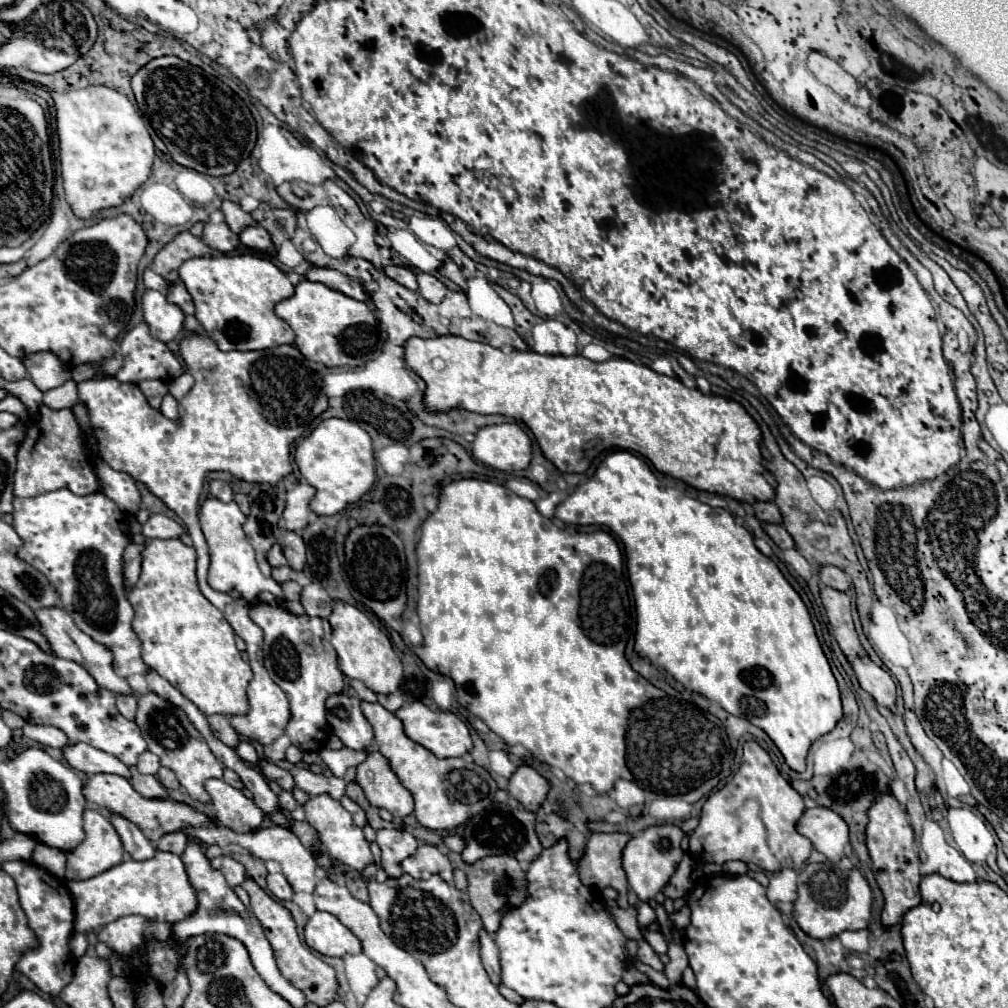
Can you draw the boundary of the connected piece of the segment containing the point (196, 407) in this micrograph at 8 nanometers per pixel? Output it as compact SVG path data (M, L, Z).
M187 335L181 341L181 355L185 361L187 373L193 375L195 385L193 389L179 401L181 417L177 421L171 421L163 417L161 411L153 409L141 389L137 385L121 383L113 377L109 379L87 379L79 383L79 399L87 405L91 425L95 439L99 443L101 459L117 469L127 471L135 481L143 483L151 495L159 497L171 511L175 511L183 523L189 529L189 535L193 539L193 547L197 551L197 579L201 593L225 615L225 619L231 623L235 633L247 643L247 655L249 665L253 669L253 679L247 687L249 697L249 713L247 715L235 715L231 717L231 727L237 731L237 735L247 737L251 741L259 741L261 745L273 743L281 729L285 729L285 721L289 721L289 703L285 693L271 681L271 677L265 673L263 667L263 651L261 641L263 633L253 621L249 621L249 603L243 599L233 599L225 593L217 593L207 585L207 567L209 567L209 547L205 543L205 537L199 527L197 511L199 511L199 495L203 489L203 477L209 471L227 471L237 479L251 481L251 483L269 483L277 485L283 477L291 473L291 443L303 435L303 429L309 421L317 419L327 409L327 395L323 393L323 381L317 371L311 369L307 359L299 353L293 345L279 345L269 351L219 351L217 345L213 345L211 339L205 339L201 335Z

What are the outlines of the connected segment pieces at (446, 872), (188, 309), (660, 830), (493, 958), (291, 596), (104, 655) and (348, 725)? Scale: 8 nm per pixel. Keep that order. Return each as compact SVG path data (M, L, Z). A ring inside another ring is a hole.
M421 845L411 857L401 863L403 871L411 877L431 877L439 875L449 885L453 883L453 867L443 851L435 845Z
M179 281L169 285L167 301L169 301L169 303L175 303L177 307L181 307L181 311L183 311L185 315L193 315L193 311L195 311L195 309L193 309L193 301L191 301L191 297L189 297L185 285L179 283Z
M653 825L649 829L645 829L639 837L633 837L627 843L627 847L623 849L623 869L627 873L629 889L643 903L651 901L675 873L675 869L683 857L683 849L681 849L683 837L685 837L685 833L677 825Z
M481 931L481 961L485 971L491 977L493 985L501 985L501 967L499 967L499 951L497 945L493 943L493 939L489 937L487 931Z
M285 581L281 583L281 589L283 589L283 595L287 601L299 601L299 593L301 593L301 585L295 583L295 581Z
M61 607L35 609L35 617L39 623L39 633L47 639L51 653L55 657L79 663L81 667L85 667L95 677L97 685L101 685L113 693L133 693L133 689L127 685L127 681L113 673L113 655L109 653L109 649L105 649L105 645L97 645L91 637L85 637L85 633L81 633L77 629L77 625L73 625L73 619Z
M343 693L333 695L327 701L327 723L331 731L347 749L355 751L363 751L373 743L373 727L365 721L359 703L359 697L347 697Z

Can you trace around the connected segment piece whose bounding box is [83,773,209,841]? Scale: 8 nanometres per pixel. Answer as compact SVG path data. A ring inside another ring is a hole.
M97 773L93 777L89 777L85 781L85 787L83 787L83 793L87 797L87 801L93 801L97 803L101 809L105 811L113 811L113 813L119 813L123 817L127 817L129 821L133 821L149 841L159 841L165 833L173 833L173 831L179 831L181 827L185 825L191 825L191 827L201 827L205 825L209 819L191 809L189 805L185 803L177 803L177 801L157 801L157 799L145 799L141 797L133 787L131 783L125 779L125 777L117 777L117 775L109 775L109 773Z

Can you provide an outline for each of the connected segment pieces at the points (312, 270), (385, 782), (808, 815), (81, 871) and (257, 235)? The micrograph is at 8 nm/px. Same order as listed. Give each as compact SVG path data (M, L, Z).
M311 265L303 277L309 281L319 281L319 283L323 283L323 285L327 285L327 287L331 287L347 297L353 297L357 301L369 301L369 293L363 289L363 285L345 277L341 271Z
M373 751L357 765L357 783L373 807L387 809L395 819L413 813L411 793L397 781L397 775L389 769L389 761L381 753Z
M827 807L807 809L797 821L797 831L807 837L819 853L835 863L841 861L845 845L849 843L849 829L845 821Z
M87 809L83 813L85 839L67 853L65 879L79 881L95 877L105 869L119 865L123 861L123 845L109 823L109 819L97 811Z
M251 225L247 229L243 229L239 233L239 241L245 245L245 247L251 247L251 249L271 249L273 243L271 243L271 237L269 233L265 233L265 229L261 229L259 225Z

